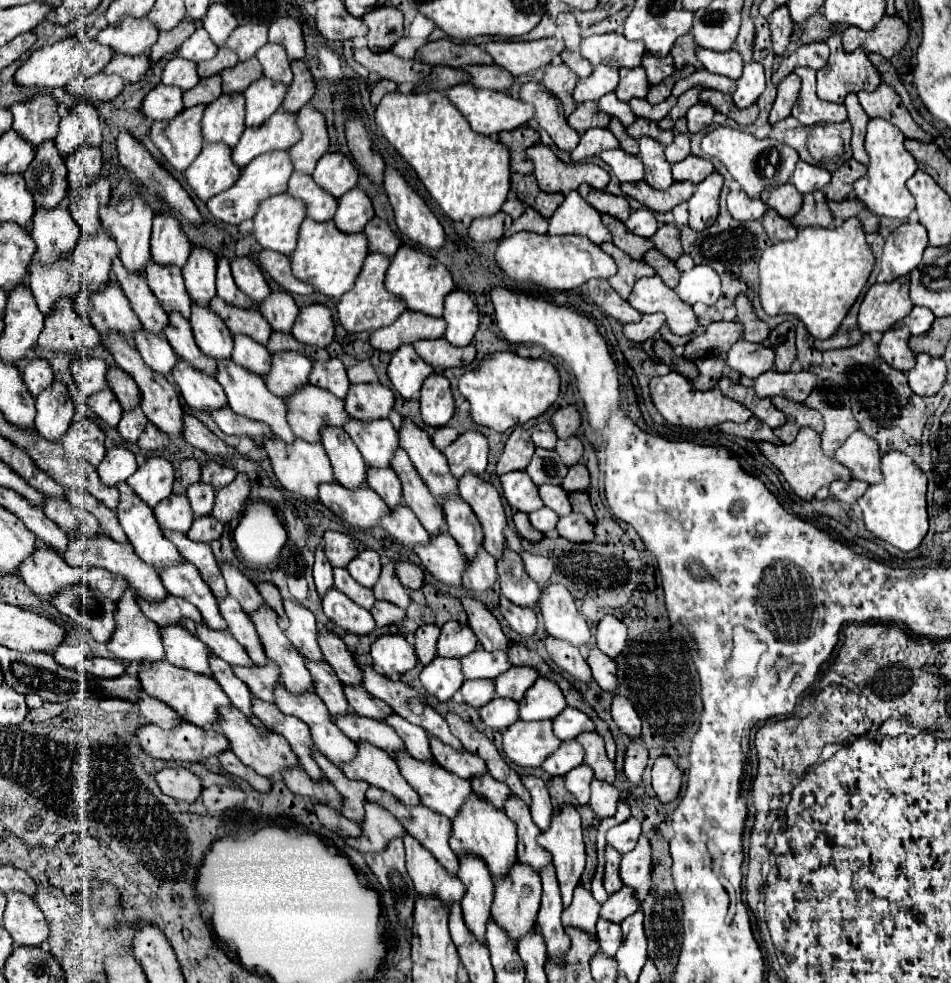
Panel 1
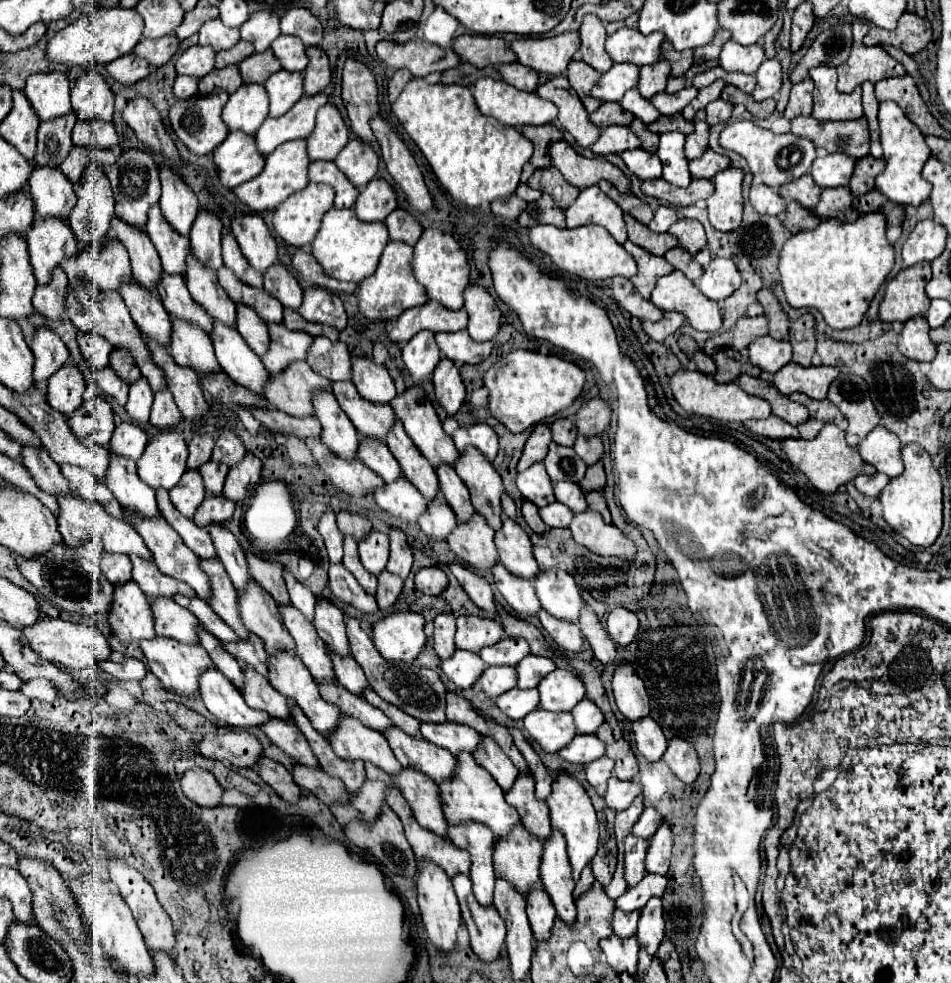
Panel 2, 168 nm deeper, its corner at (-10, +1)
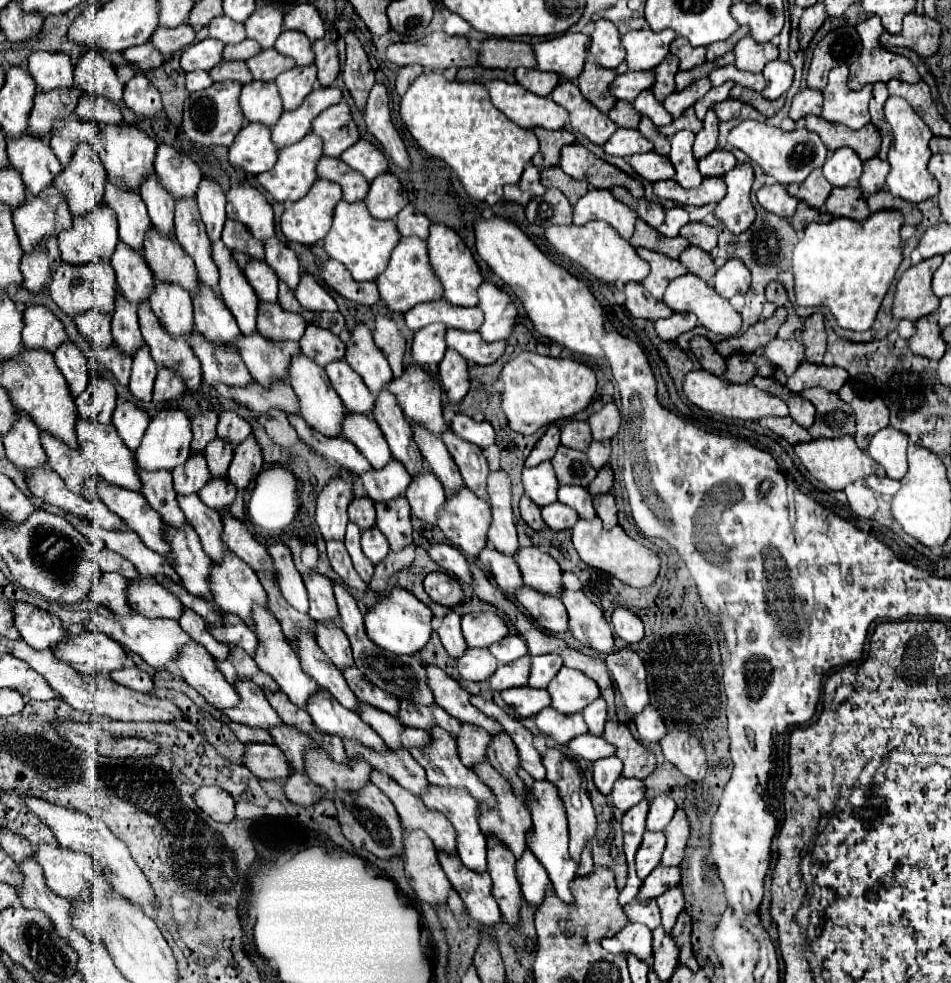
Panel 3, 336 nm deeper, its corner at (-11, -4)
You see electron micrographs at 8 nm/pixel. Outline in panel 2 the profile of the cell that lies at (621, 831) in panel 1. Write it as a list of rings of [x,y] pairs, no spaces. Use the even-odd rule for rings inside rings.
[[[645,809],[643,815],[639,817],[639,821],[633,825],[631,835],[639,837],[639,839],[651,839],[651,835],[655,835],[661,821],[663,821],[663,817],[655,809]]]

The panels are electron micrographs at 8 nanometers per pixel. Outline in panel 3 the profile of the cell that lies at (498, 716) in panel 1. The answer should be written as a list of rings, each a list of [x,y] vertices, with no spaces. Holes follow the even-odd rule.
[[[530,686],[508,688],[502,692],[502,698],[520,716],[536,716],[542,708],[550,706],[550,702],[552,702],[552,698],[546,690],[538,690],[538,688],[530,688]]]

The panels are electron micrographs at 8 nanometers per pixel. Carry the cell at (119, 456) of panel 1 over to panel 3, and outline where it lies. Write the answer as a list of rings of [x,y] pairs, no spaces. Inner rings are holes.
[[[120,400],[114,414],[112,414],[112,424],[116,426],[120,438],[124,440],[124,444],[132,450],[136,450],[140,446],[140,440],[150,424],[150,418],[146,414],[146,410],[132,402],[132,400]]]

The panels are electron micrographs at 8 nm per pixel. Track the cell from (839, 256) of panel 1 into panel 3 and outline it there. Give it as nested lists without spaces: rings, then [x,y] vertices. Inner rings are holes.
[[[898,210],[874,212],[864,222],[856,222],[852,218],[834,218],[828,224],[810,224],[804,230],[804,236],[800,238],[800,242],[796,244],[794,258],[792,258],[798,304],[828,306],[842,328],[856,330],[856,332],[868,330],[902,262],[902,238],[900,238],[902,224],[904,224],[904,216]]]

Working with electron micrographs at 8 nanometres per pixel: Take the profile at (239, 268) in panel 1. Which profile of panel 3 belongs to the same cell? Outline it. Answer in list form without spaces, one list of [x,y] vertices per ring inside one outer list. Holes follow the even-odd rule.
[[[242,182],[226,192],[228,198],[228,218],[240,220],[258,240],[268,240],[274,236],[274,212],[266,196],[250,186],[248,182]]]

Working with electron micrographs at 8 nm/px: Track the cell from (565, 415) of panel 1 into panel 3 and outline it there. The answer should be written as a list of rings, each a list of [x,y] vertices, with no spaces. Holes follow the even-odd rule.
[[[608,402],[604,404],[602,410],[594,412],[590,418],[588,418],[588,424],[592,428],[592,438],[594,440],[606,440],[606,438],[612,438],[618,430],[620,430],[620,412],[616,408],[614,402]]]

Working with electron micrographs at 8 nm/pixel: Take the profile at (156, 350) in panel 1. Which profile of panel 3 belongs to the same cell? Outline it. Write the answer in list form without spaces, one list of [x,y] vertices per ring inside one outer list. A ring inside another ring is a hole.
[[[120,242],[112,254],[112,268],[116,272],[118,288],[134,304],[150,298],[154,276],[142,254],[134,252],[128,244]]]

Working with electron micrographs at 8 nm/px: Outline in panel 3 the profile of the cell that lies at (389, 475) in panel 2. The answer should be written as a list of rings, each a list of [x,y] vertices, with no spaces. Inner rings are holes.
[[[346,412],[342,422],[342,434],[350,442],[354,442],[354,446],[368,458],[374,468],[382,468],[392,458],[386,438],[374,418],[356,412]]]

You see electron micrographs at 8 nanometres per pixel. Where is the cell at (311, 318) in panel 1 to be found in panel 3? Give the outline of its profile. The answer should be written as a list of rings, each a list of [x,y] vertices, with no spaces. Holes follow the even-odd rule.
[[[302,274],[300,282],[294,290],[298,302],[306,308],[306,310],[328,310],[328,312],[336,312],[338,306],[334,302],[334,298],[324,290],[324,286],[318,284],[318,280],[312,274]]]

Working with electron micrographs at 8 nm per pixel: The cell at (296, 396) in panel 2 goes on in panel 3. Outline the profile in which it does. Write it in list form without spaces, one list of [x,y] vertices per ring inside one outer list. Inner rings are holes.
[[[260,332],[240,334],[234,344],[238,346],[240,358],[244,360],[252,378],[264,386],[270,386],[274,380],[286,380],[290,358],[300,352],[298,342],[272,342]]]

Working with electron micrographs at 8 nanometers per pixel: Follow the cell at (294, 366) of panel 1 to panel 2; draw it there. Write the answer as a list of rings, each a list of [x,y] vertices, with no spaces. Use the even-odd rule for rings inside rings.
[[[283,325],[269,327],[269,335],[271,335],[271,347],[261,361],[271,375],[283,373],[293,361],[303,361],[313,343],[311,335],[303,331],[299,333],[287,331]]]

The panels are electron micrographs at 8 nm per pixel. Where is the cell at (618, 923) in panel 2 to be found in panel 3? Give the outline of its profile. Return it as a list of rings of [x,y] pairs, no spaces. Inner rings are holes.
[[[632,900],[632,904],[624,906],[628,912],[628,920],[630,922],[640,922],[646,924],[650,930],[654,930],[662,918],[660,918],[660,908],[656,904],[656,900]]]

